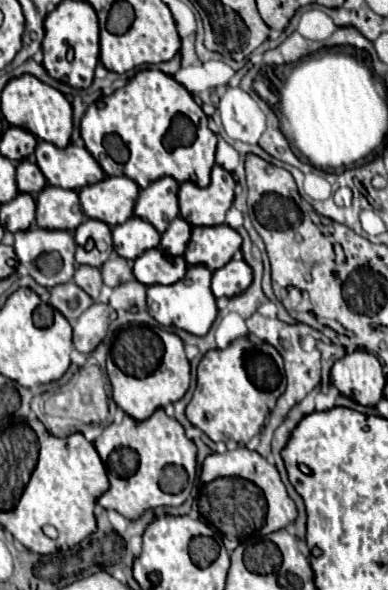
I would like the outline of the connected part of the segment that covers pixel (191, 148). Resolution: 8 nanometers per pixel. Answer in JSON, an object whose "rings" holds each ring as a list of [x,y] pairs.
{"rings":[[[158,69],[138,71],[136,77],[126,83],[126,87],[94,101],[82,119],[80,133],[86,149],[98,161],[98,165],[108,177],[114,175],[130,177],[140,189],[146,189],[152,181],[160,177],[172,177],[178,183],[192,181],[198,187],[210,185],[210,171],[214,167],[214,153],[218,139],[208,129],[208,117],[194,103],[192,95],[170,75]]]}

